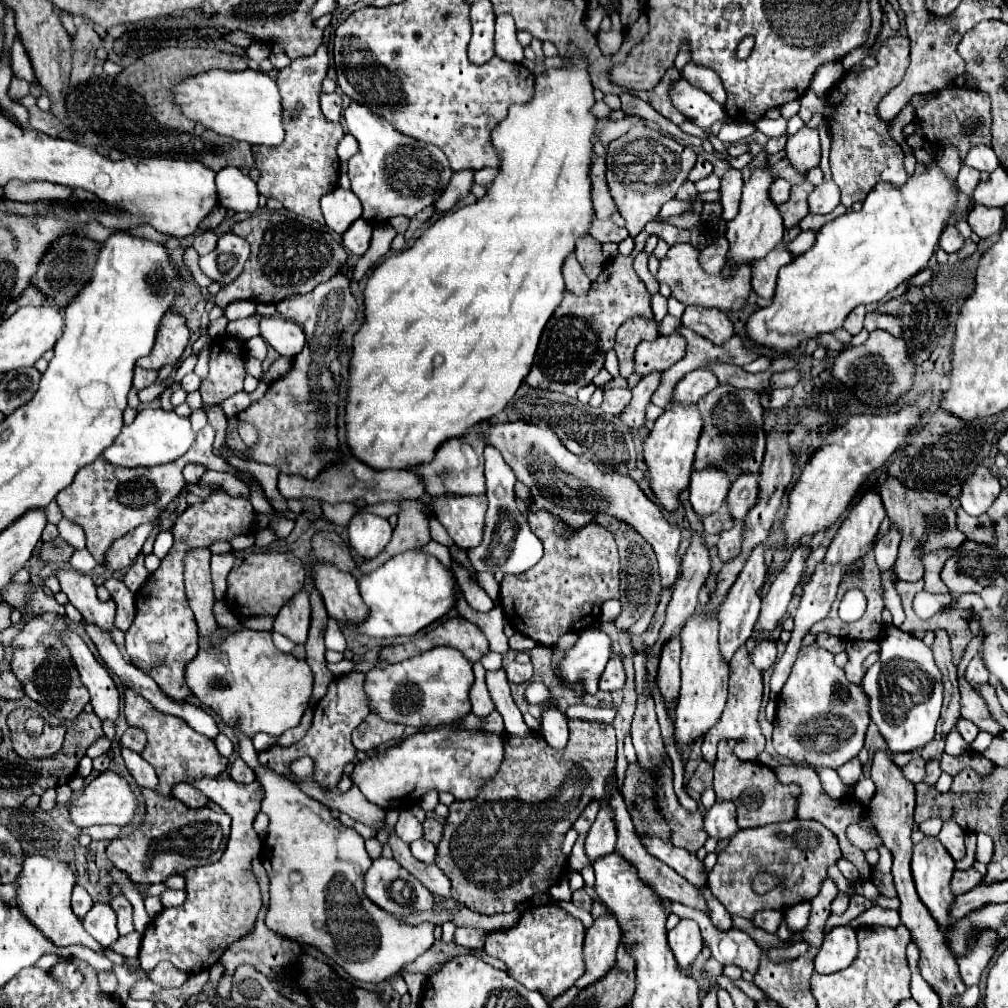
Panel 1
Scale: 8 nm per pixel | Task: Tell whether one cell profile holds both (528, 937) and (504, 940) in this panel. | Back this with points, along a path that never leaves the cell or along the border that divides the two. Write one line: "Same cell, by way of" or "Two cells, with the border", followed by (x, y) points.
Same cell, by way of (516, 940)

